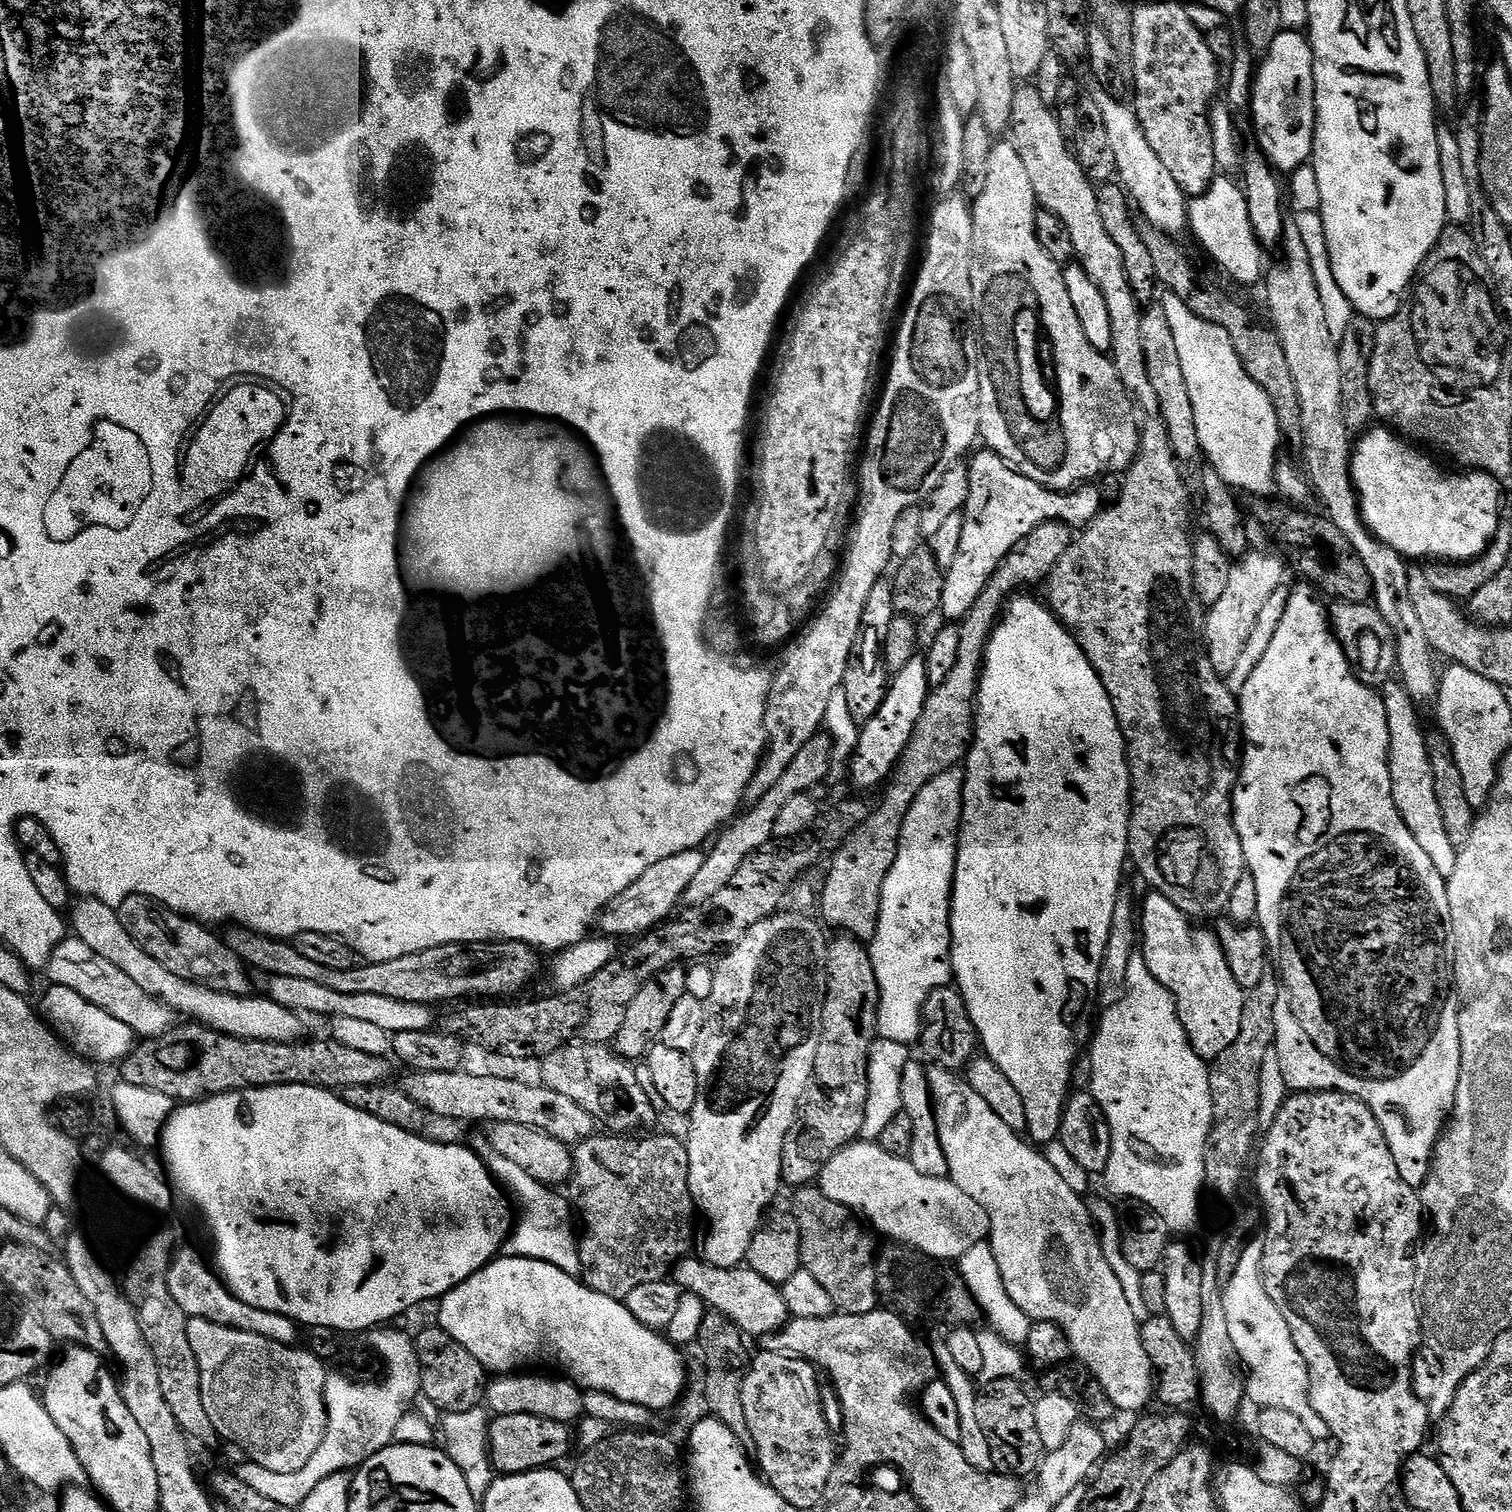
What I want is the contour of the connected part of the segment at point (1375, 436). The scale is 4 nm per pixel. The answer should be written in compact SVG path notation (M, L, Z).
M1369 427L1352 450L1352 484L1360 499L1360 517L1373 536L1409 561L1476 561L1499 528L1502 485L1475 470L1443 472L1431 458L1395 431Z

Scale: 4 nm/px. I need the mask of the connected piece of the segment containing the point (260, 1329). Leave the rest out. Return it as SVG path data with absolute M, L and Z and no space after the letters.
M196 1248L175 1249L168 1267L168 1285L174 1302L182 1306L185 1316L189 1318L206 1318L206 1322L214 1322L218 1326L240 1330L246 1334L258 1334L262 1338L270 1338L270 1342L295 1345L298 1325L295 1320L282 1314L274 1314L266 1310L258 1310L246 1302L237 1300L235 1294L228 1289L219 1275L200 1257Z

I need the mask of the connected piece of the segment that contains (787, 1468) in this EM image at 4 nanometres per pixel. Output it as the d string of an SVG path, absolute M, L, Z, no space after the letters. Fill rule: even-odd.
M757 1351L751 1357L742 1382L742 1410L746 1410L747 1439L752 1439L751 1451L759 1475L790 1506L797 1510L816 1508L825 1503L824 1495L832 1484L832 1472L838 1459L838 1444L832 1441L832 1432L828 1429L828 1420L824 1417L824 1408L820 1405L820 1384L816 1381L818 1372L807 1360L782 1352Z

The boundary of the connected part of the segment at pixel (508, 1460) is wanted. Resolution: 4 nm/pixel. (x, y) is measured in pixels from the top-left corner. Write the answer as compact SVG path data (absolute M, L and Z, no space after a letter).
M534 1414L497 1416L488 1425L488 1456L493 1469L506 1476L559 1465L559 1460L571 1450L572 1444L574 1448L574 1432L569 1425L550 1422L550 1418L534 1418Z

